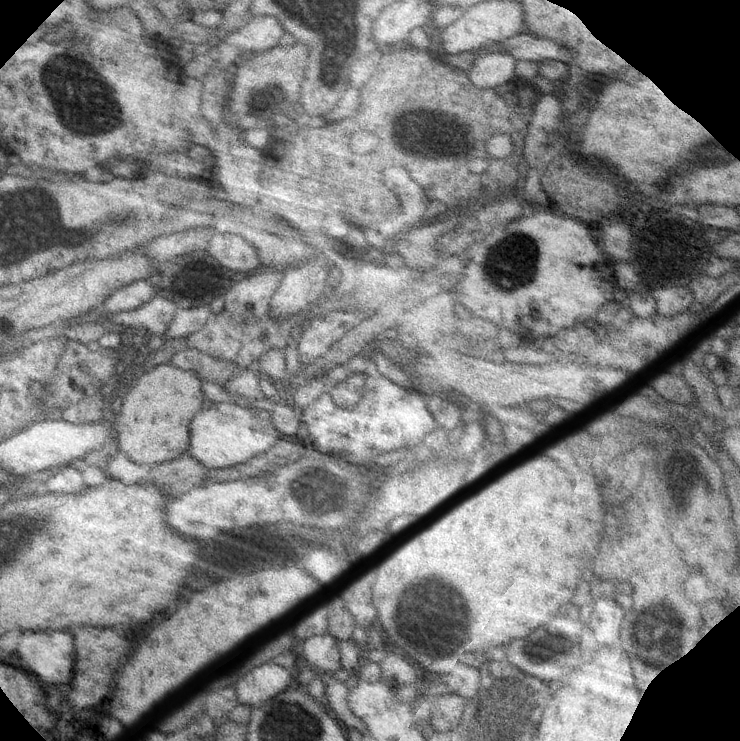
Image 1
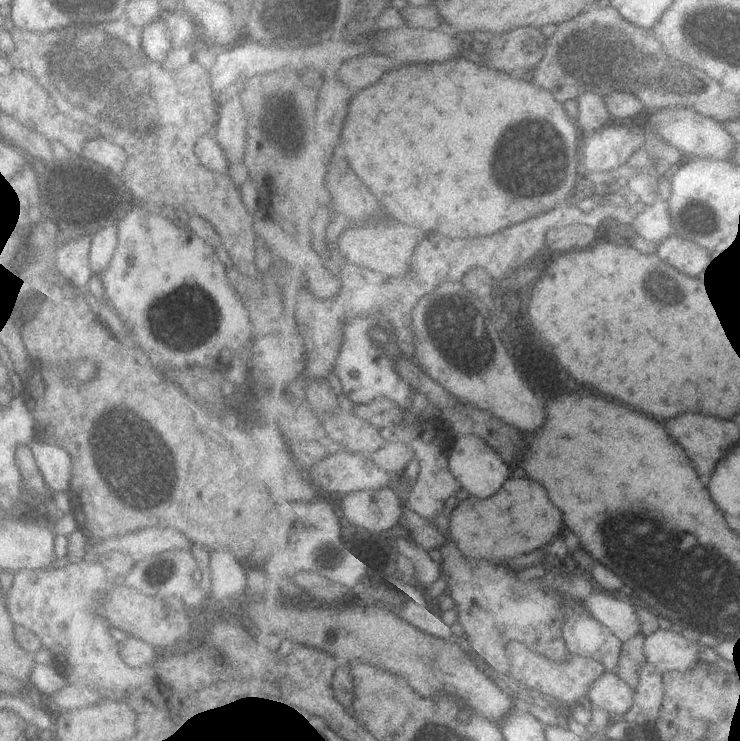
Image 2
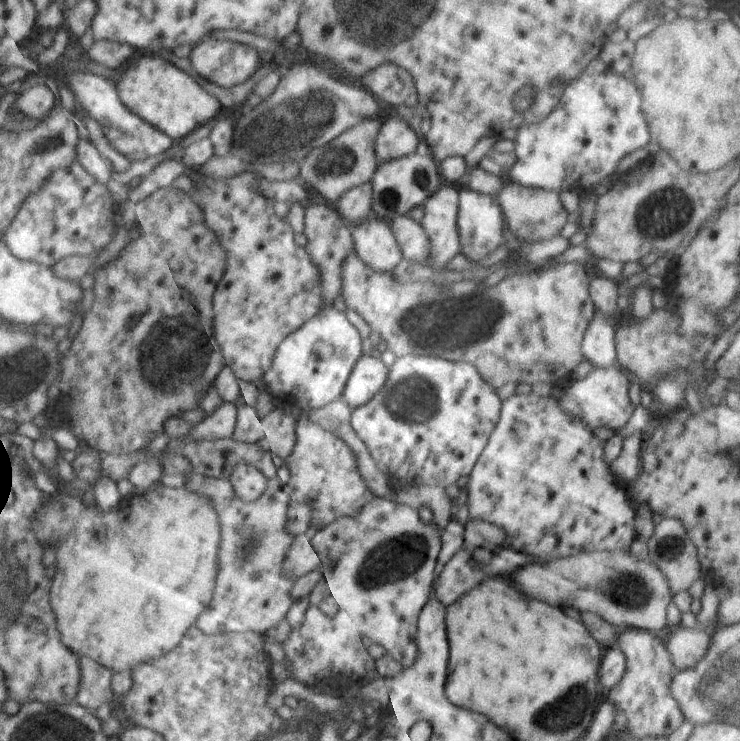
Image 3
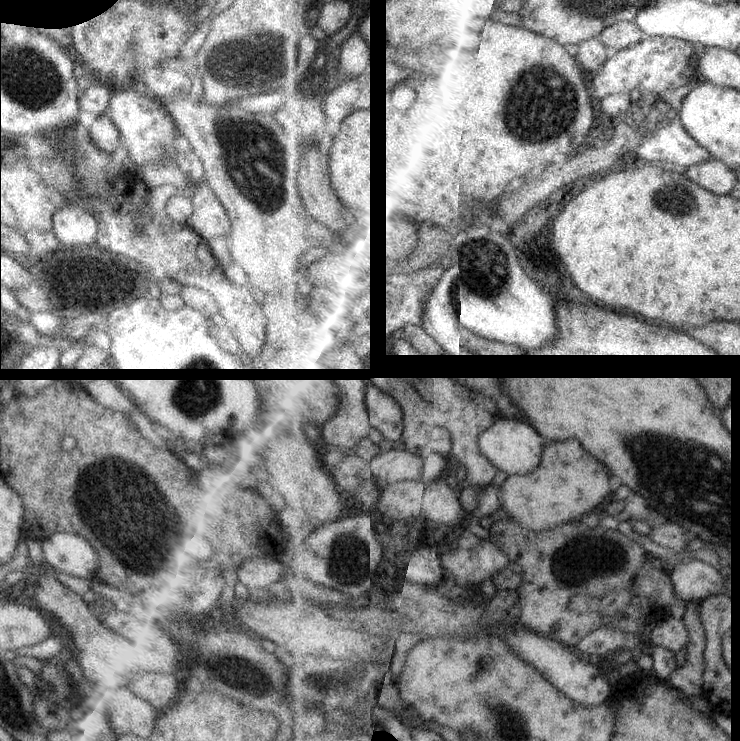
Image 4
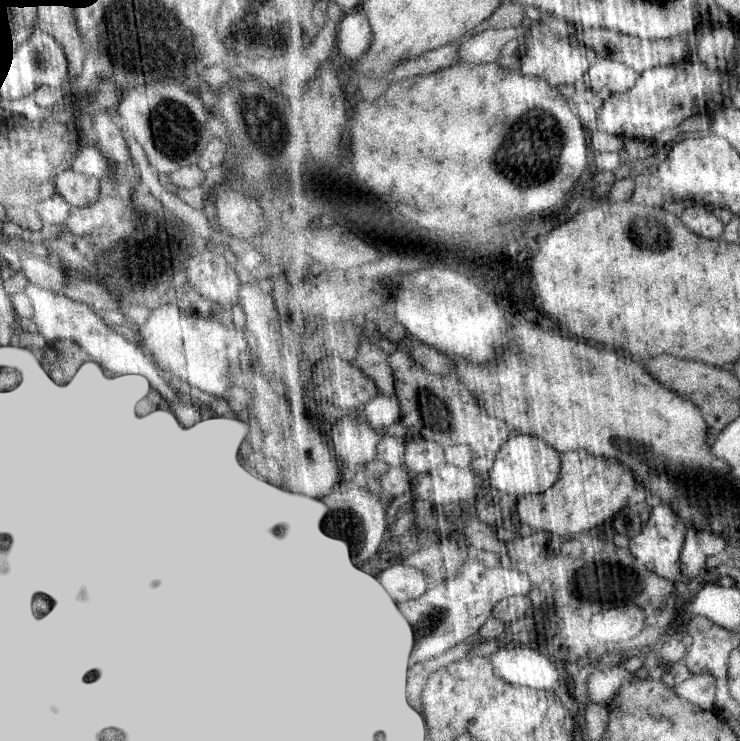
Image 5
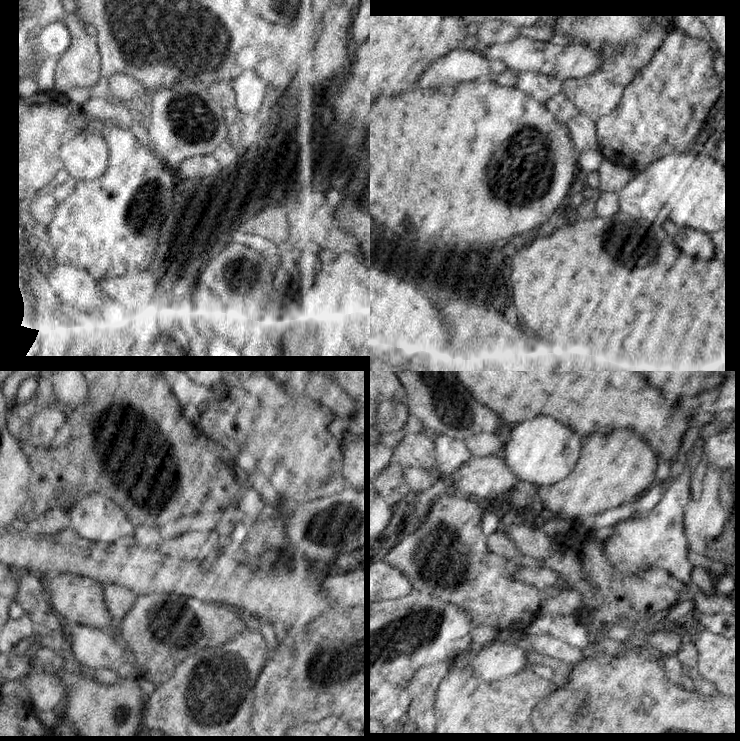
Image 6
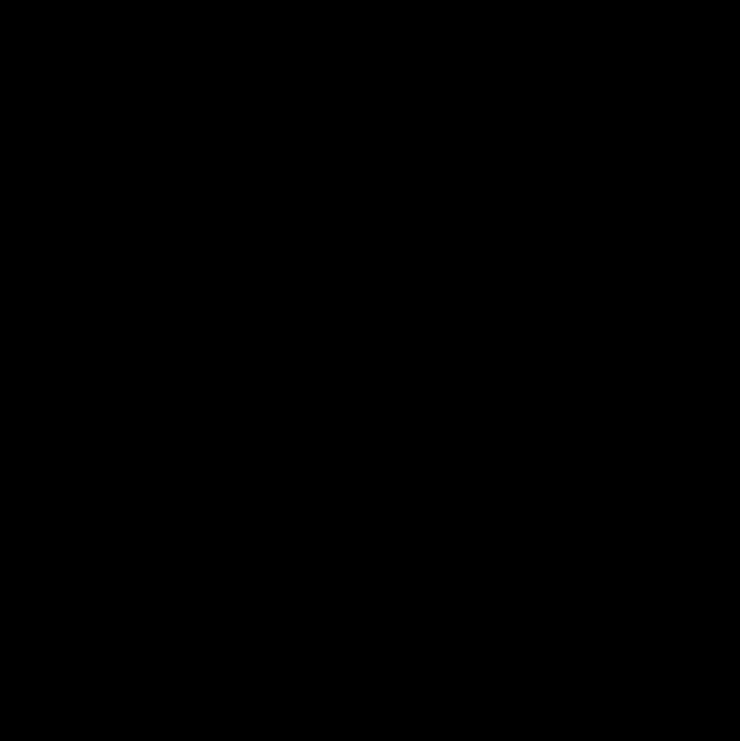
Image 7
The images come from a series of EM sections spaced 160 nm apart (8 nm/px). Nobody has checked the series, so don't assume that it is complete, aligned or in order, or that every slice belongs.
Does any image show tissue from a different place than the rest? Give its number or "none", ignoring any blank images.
3

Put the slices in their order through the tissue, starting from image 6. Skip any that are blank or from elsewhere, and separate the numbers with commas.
6, 5, 4, 2, 1

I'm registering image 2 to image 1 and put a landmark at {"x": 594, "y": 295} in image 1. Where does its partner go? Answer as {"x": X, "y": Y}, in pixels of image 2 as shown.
{"x": 152, "y": 228}

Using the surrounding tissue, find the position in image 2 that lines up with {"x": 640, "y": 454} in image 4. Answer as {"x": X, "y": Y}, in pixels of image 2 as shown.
{"x": 607, "y": 506}

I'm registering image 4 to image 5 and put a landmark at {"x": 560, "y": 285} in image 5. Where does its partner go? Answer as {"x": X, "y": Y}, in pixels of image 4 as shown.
{"x": 582, "y": 244}

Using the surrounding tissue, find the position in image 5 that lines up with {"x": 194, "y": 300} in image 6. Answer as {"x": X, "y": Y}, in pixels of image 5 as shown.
{"x": 185, "y": 310}

